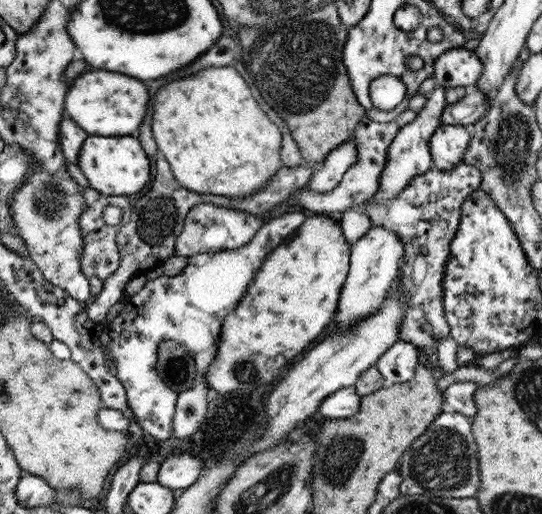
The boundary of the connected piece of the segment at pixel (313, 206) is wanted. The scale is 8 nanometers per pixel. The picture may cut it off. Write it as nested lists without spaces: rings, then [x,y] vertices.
[[[407,109],[401,115],[393,118],[389,123],[379,123],[364,115],[359,120],[358,126],[353,133],[355,146],[357,146],[357,152],[359,152],[357,163],[343,175],[343,180],[341,180],[339,186],[329,193],[314,193],[314,191],[311,191],[307,187],[303,187],[297,191],[299,195],[296,202],[300,203],[307,210],[319,215],[340,215],[346,210],[353,209],[353,206],[363,205],[377,191],[381,173],[383,173],[385,165],[387,165],[389,145],[396,138],[397,132],[404,125],[413,121],[417,117],[417,114],[418,112]]]

